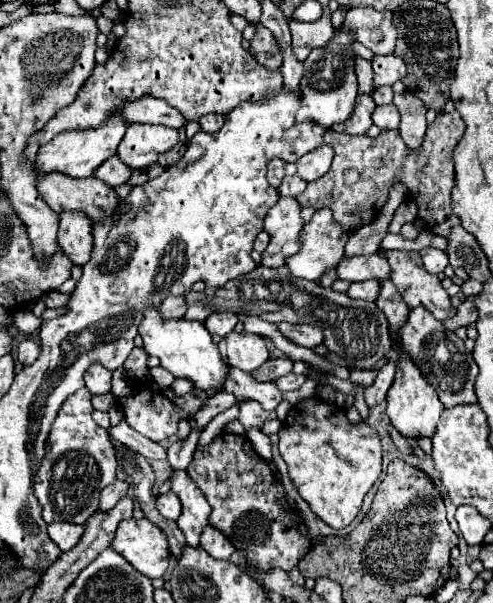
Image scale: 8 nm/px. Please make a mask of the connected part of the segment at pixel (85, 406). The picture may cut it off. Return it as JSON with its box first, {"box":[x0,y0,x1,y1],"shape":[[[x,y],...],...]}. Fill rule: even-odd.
{"box":[33,387,117,525],"shape":[[[83,387],[63,401],[45,443],[45,459],[33,477],[33,491],[41,505],[43,521],[83,525],[99,509],[99,493],[117,479],[115,471],[117,457],[111,437],[93,421],[91,393]]]}

